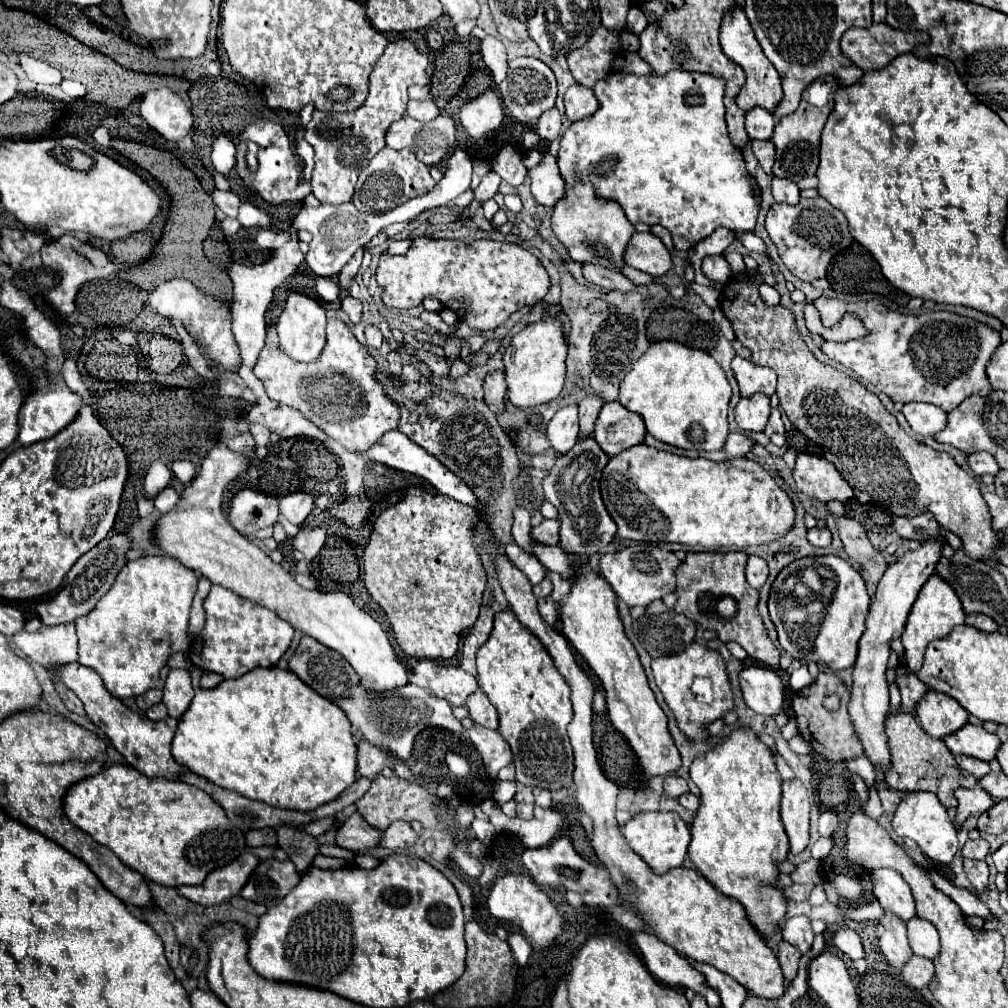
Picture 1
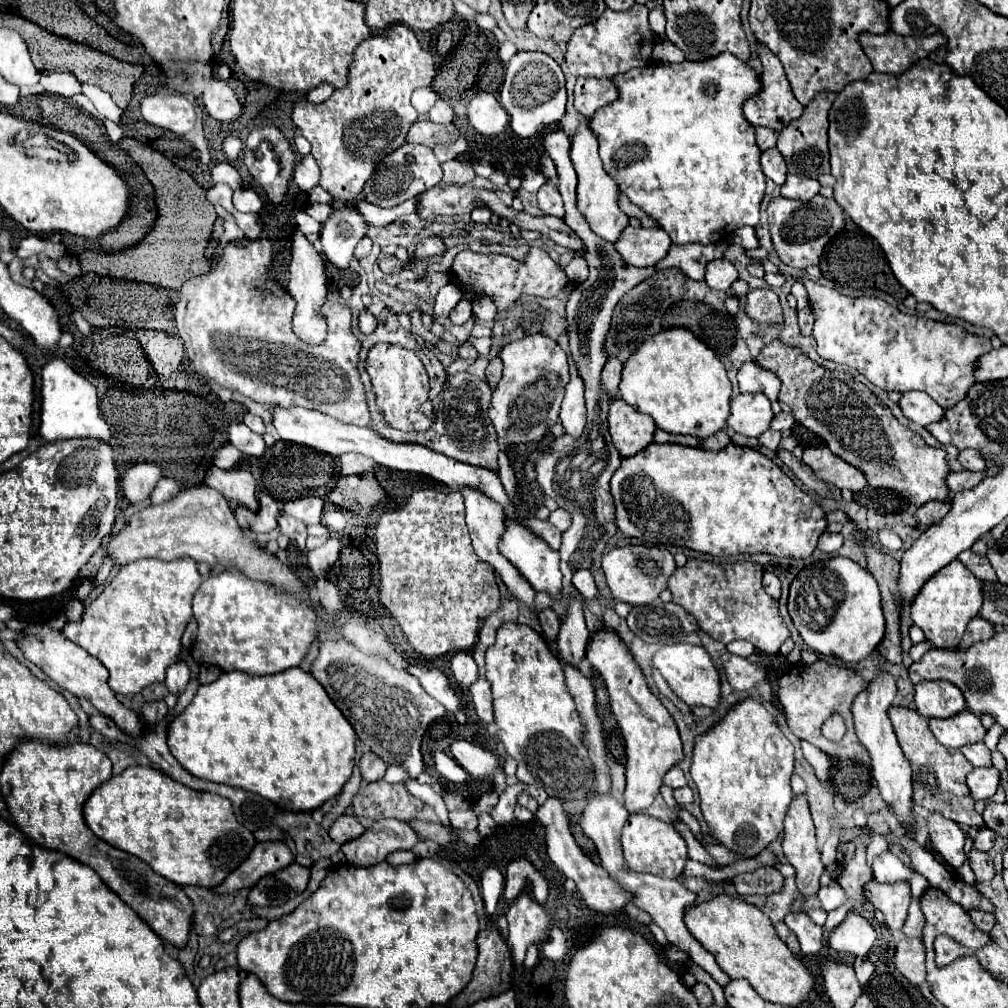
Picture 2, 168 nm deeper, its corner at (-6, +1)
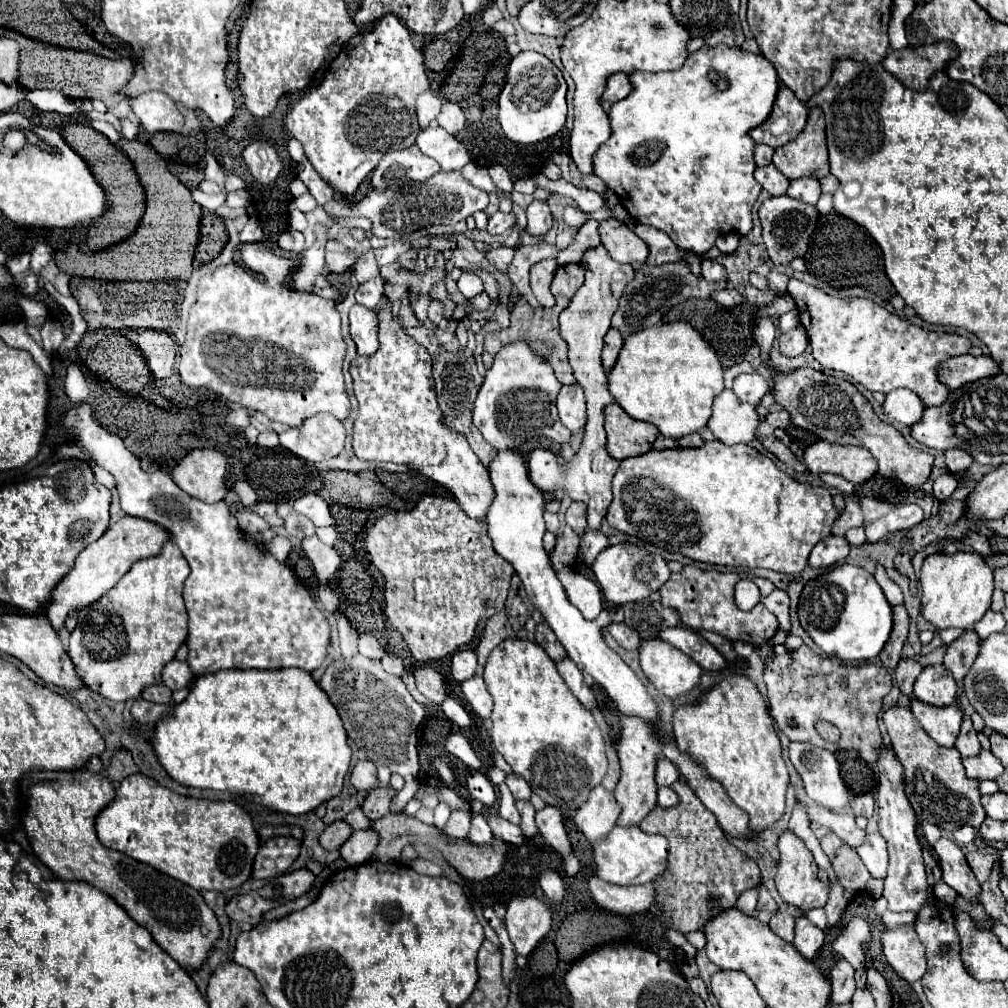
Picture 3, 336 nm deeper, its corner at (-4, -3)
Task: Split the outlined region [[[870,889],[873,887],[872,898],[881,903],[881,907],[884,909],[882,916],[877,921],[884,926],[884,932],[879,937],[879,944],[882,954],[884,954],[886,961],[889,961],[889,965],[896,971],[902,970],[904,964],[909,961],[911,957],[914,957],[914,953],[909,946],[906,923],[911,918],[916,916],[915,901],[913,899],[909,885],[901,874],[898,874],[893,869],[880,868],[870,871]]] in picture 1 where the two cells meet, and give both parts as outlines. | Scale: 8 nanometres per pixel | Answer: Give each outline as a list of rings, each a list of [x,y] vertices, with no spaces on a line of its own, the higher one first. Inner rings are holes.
[[[889,868],[872,870],[870,873],[870,889],[873,887],[871,896],[881,903],[883,909],[895,913],[905,923],[916,916],[915,901],[901,874]]]
[[[886,909],[878,922],[884,926],[885,930],[885,933],[879,937],[882,954],[886,961],[889,961],[889,965],[899,972],[904,964],[914,957],[907,938],[906,923],[901,921],[895,913],[890,913],[890,910]]]

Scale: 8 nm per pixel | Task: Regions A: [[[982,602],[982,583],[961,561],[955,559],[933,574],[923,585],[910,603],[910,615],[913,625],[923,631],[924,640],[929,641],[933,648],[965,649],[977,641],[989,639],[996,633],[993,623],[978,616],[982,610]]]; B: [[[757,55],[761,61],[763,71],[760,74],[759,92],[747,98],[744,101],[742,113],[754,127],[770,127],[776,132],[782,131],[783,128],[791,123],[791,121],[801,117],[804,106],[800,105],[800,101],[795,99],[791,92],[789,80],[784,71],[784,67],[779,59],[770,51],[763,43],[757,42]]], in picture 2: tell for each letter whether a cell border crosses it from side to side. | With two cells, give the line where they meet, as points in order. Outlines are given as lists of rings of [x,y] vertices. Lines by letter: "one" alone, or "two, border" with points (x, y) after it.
A: two, border (977, 616), (964, 628), (962, 637), (957, 645), (958, 647)
B: one

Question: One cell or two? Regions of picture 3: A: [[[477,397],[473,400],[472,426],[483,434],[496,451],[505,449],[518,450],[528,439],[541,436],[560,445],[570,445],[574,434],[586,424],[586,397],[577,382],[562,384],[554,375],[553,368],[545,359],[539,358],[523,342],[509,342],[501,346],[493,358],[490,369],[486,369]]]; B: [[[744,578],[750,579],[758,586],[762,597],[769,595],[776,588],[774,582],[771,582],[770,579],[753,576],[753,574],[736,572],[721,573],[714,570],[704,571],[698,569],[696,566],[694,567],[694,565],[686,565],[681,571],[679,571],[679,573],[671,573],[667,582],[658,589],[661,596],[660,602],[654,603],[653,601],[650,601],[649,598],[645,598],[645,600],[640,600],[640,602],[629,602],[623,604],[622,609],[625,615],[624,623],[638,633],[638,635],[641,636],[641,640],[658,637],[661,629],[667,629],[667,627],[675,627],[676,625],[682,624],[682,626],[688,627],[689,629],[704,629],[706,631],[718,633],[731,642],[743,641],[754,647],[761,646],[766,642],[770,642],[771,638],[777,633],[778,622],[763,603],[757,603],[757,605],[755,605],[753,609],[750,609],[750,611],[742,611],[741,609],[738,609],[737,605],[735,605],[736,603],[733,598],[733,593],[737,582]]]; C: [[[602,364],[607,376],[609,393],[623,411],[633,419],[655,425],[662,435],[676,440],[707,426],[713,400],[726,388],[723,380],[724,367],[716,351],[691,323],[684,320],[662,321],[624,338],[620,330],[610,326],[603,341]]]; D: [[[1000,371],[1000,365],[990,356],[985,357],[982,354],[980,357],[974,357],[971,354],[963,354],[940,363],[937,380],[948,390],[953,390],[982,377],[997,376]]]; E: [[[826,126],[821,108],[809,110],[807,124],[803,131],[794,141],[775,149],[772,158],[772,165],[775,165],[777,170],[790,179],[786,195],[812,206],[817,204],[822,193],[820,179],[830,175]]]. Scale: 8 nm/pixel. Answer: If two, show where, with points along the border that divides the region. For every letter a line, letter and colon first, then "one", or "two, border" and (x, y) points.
A: two, border (562, 384), (555, 397), (557, 416), (574, 433)
B: two, border (660, 603), (672, 608), (676, 612), (680, 623)
C: two, border (624, 338), (616, 360), (607, 372)
D: one
E: two, border (790, 180), (799, 177), (814, 177), (819, 180)

